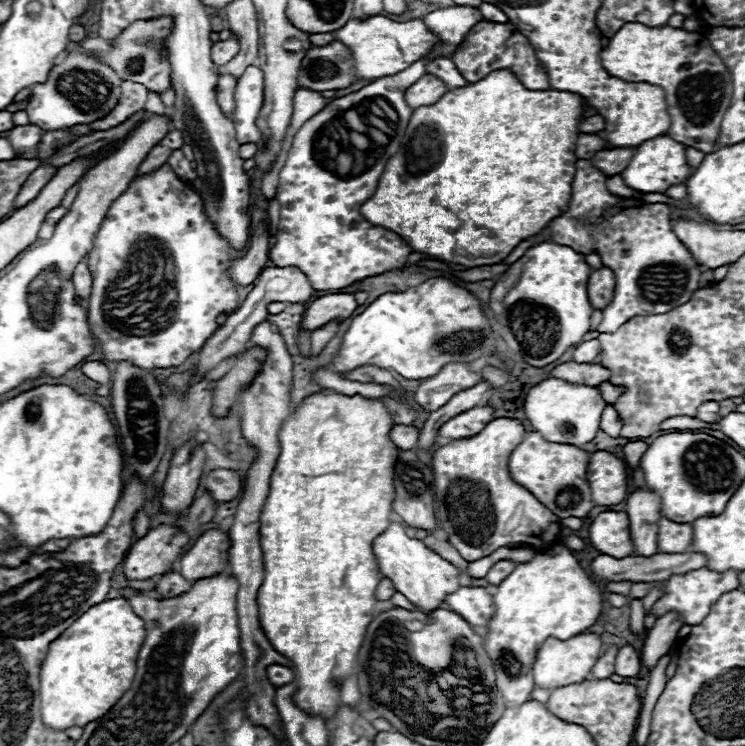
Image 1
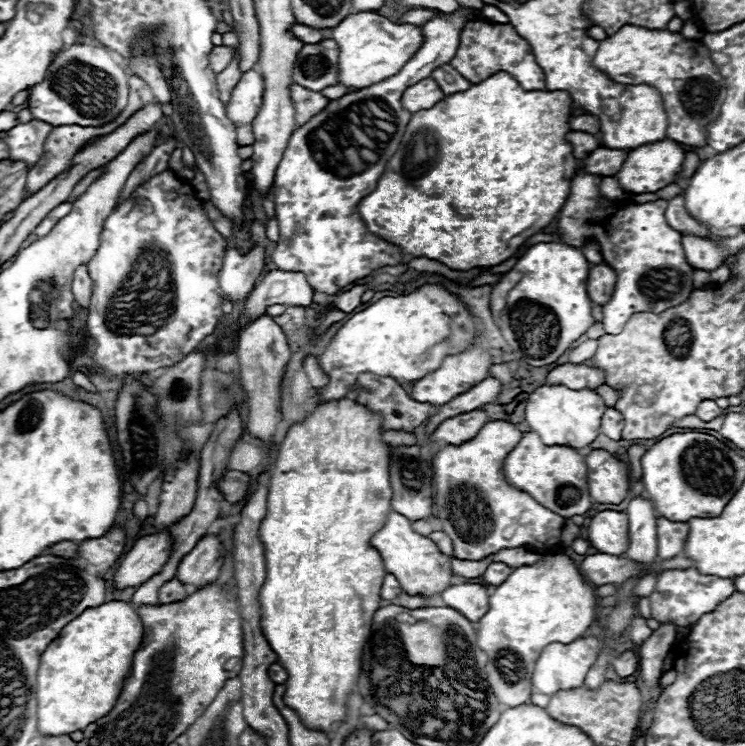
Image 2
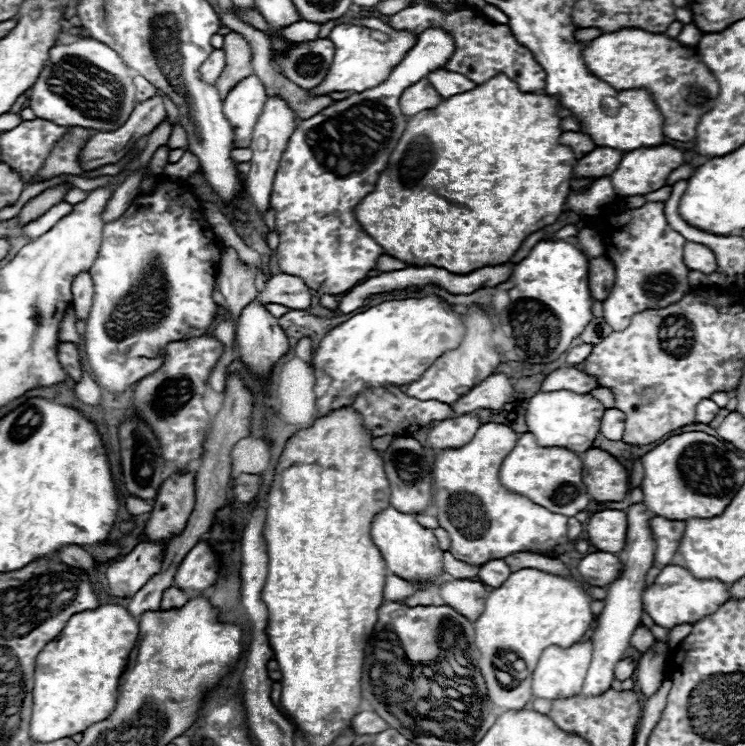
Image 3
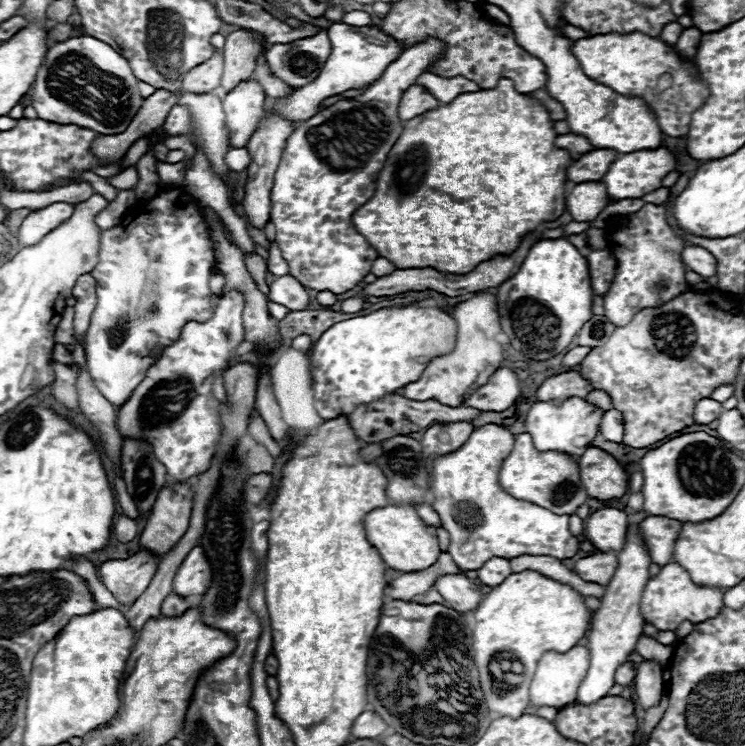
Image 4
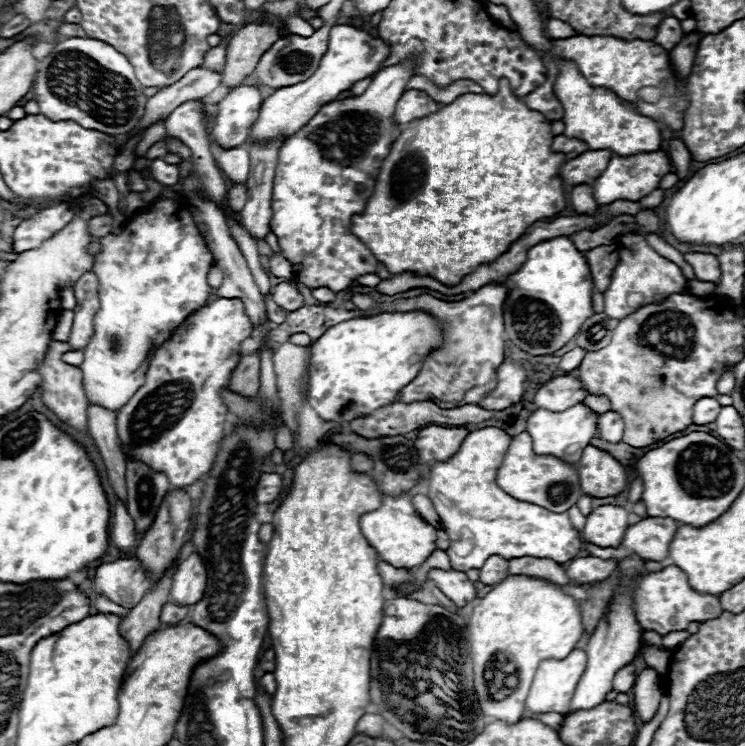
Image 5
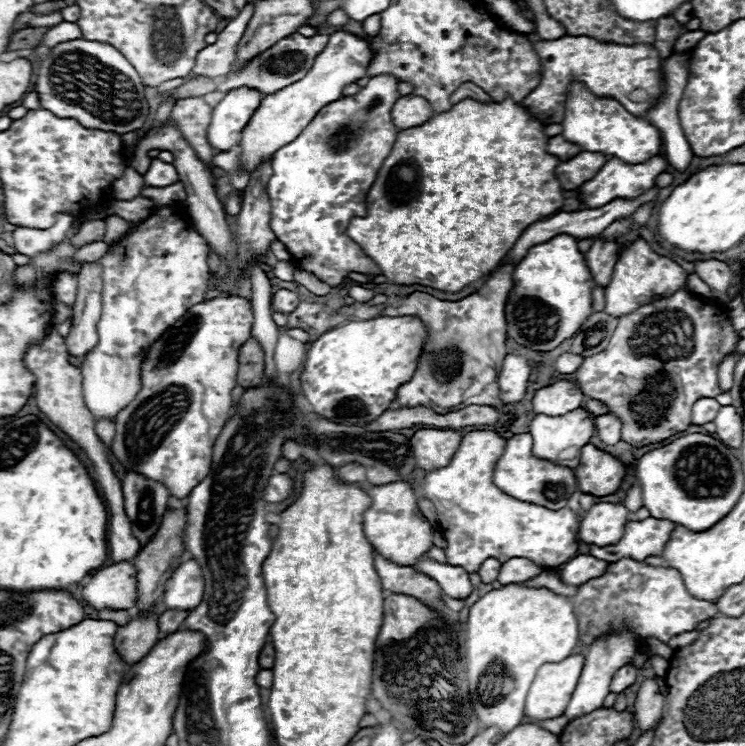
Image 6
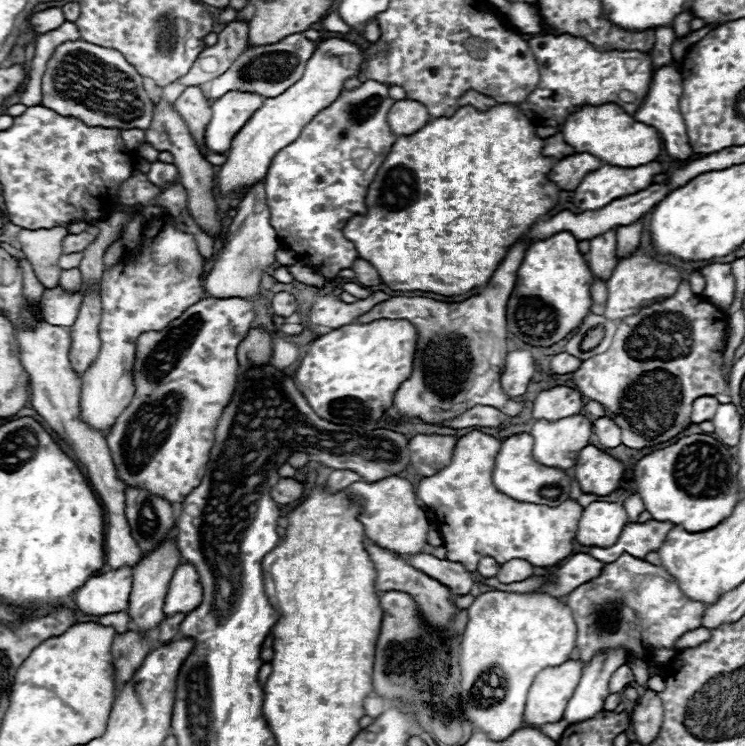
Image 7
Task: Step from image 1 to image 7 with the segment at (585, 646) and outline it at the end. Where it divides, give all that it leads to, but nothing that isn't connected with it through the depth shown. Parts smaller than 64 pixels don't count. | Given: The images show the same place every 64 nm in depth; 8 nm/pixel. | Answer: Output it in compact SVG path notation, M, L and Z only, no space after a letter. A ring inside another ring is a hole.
M566 660L566 664L558 668L544 668L538 672L528 692L524 720L532 726L562 720L564 708L580 682L582 668L582 660Z

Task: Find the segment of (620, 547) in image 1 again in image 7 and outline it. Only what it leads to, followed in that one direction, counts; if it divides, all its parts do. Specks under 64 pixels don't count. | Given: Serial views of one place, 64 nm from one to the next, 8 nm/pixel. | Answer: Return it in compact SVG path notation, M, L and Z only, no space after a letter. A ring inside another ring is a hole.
M592 502L582 512L576 530L576 540L584 546L608 548L610 544L616 544L626 524L628 516L622 504Z

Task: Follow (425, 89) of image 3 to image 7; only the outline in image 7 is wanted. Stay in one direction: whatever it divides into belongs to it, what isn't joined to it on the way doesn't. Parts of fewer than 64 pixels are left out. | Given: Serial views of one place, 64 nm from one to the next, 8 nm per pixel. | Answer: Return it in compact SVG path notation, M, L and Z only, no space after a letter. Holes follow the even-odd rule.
M398 100L388 112L390 130L396 136L412 134L430 122L430 114L422 102L416 100Z

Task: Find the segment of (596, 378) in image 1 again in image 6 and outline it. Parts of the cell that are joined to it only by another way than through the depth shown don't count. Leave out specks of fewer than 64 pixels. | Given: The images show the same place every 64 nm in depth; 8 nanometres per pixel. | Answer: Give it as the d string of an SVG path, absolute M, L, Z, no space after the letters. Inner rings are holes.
M558 380L550 386L544 386L536 392L532 404L536 414L548 414L548 416L562 416L574 408L580 408L584 404L586 396L582 390L570 382L570 380Z

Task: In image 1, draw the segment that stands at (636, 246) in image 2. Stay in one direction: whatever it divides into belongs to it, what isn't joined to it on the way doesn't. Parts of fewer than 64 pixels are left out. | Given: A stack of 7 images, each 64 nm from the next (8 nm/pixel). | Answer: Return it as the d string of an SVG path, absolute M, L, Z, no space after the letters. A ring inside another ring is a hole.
M578 160L576 174L572 180L572 200L568 212L558 216L548 224L550 238L556 244L570 246L576 252L592 254L596 252L602 258L602 264L610 268L616 276L616 290L612 302L602 310L604 318L600 324L600 332L614 332L624 322L628 322L634 316L646 316L646 314L664 314L672 308L686 304L692 294L700 288L700 274L704 266L696 262L696 258L688 252L688 248L680 242L680 238L674 234L672 226L668 224L668 204L646 204L632 198L614 196L606 188L608 176L594 168L590 160Z

